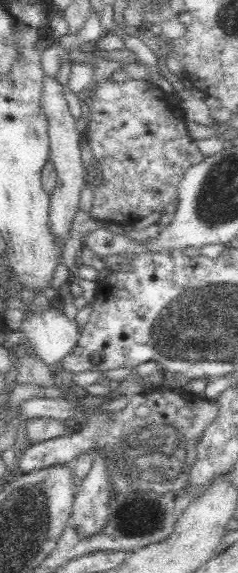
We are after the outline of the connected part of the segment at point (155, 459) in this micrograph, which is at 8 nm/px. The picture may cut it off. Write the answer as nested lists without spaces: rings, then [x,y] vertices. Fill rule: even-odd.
[[[171,382],[154,390],[133,394],[124,409],[111,414],[90,414],[80,426],[62,437],[31,443],[16,458],[17,473],[31,473],[55,463],[74,466],[78,455],[94,447],[105,447],[112,492],[155,491],[166,493],[184,489],[196,459],[196,439],[218,415],[216,402],[186,392]]]

